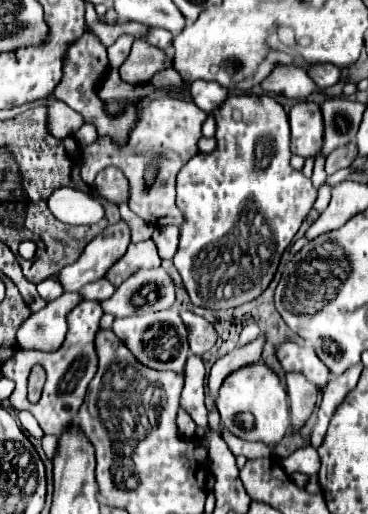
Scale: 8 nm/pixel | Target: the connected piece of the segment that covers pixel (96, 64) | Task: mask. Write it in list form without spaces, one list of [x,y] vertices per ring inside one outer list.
[[[86,30],[76,42],[68,44],[68,50],[66,50],[66,56],[64,56],[64,68],[62,68],[64,74],[62,74],[62,80],[58,82],[58,86],[54,88],[54,96],[56,96],[58,100],[62,100],[64,104],[68,104],[72,110],[76,110],[76,112],[84,118],[86,124],[94,124],[98,136],[108,136],[108,138],[112,138],[112,140],[114,140],[116,144],[120,144],[120,146],[126,144],[130,132],[134,130],[134,126],[136,126],[136,122],[138,122],[138,112],[140,112],[148,102],[152,102],[152,100],[156,100],[156,98],[162,98],[162,96],[172,96],[172,98],[190,102],[190,94],[186,92],[186,88],[184,88],[182,92],[164,92],[166,86],[182,86],[182,84],[184,84],[182,78],[180,78],[180,74],[178,74],[173,67],[170,67],[157,72],[150,78],[150,84],[156,88],[154,94],[146,96],[146,98],[140,100],[140,102],[130,102],[130,104],[126,104],[126,108],[122,110],[122,114],[110,116],[110,114],[106,112],[106,108],[104,108],[104,102],[98,98],[98,92],[96,92],[100,78],[102,78],[108,70],[110,70],[110,64],[108,64],[106,46],[98,40],[98,36],[96,36],[94,32]]]

